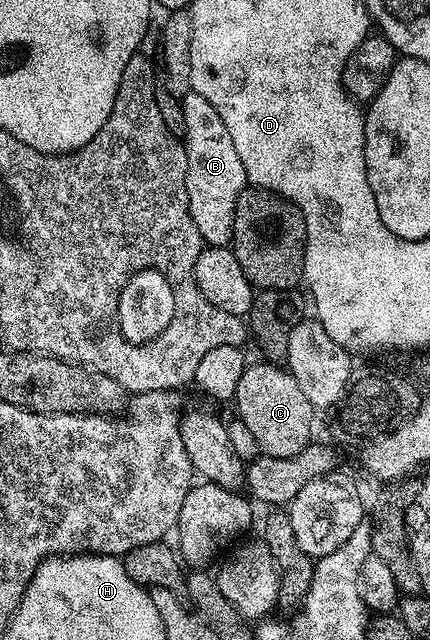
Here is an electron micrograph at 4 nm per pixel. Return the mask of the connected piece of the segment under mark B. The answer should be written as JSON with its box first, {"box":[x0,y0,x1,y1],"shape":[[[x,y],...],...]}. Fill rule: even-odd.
{"box":[182,92,248,246],"shape":[[[193,92],[188,93],[182,98],[182,105],[185,129],[182,140],[188,164],[186,195],[190,203],[190,215],[205,246],[227,246],[232,240],[238,195],[248,185],[246,167],[242,167],[242,158],[234,147],[234,139],[230,139],[230,131],[226,131],[226,123],[222,123],[222,115],[218,115],[218,111],[210,107],[205,97]]]}

